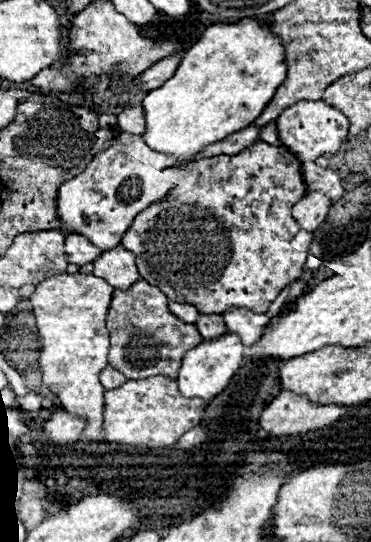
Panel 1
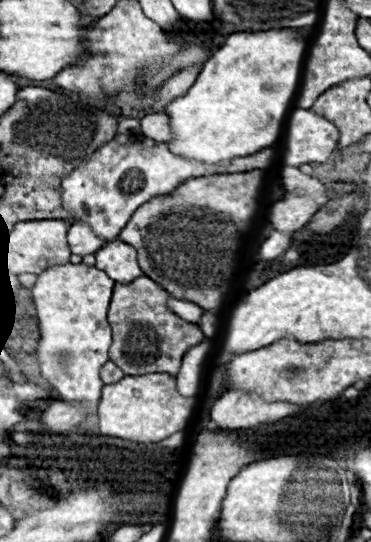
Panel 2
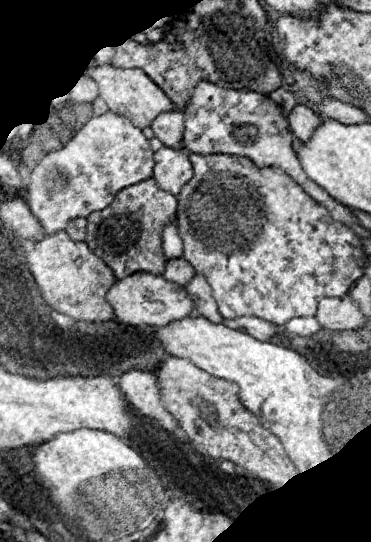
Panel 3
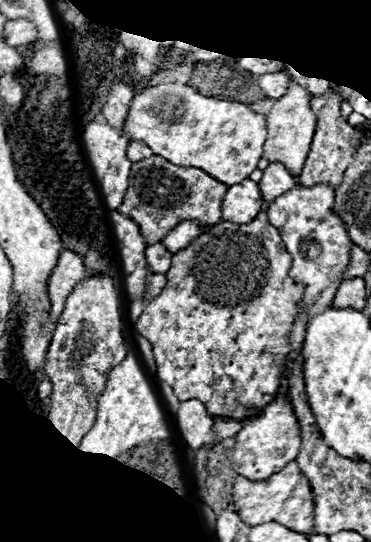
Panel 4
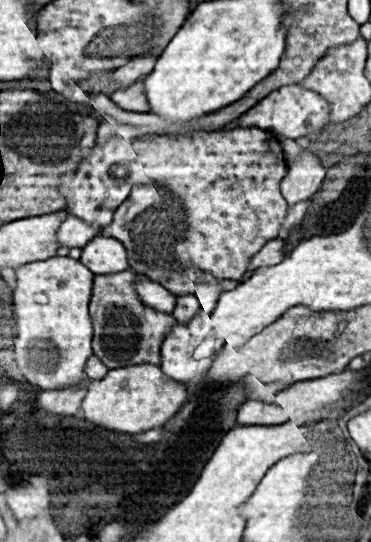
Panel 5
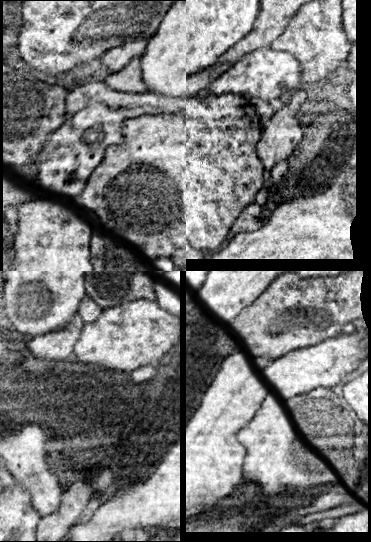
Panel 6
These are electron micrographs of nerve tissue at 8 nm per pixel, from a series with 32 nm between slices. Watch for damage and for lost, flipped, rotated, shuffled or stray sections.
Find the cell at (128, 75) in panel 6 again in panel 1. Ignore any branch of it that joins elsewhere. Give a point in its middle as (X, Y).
(131, 121)

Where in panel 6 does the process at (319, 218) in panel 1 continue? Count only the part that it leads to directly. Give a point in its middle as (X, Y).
(281, 136)

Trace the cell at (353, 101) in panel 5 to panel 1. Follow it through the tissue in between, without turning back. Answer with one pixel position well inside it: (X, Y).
(353, 94)

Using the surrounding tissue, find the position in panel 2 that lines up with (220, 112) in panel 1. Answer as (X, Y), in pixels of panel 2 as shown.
(248, 124)

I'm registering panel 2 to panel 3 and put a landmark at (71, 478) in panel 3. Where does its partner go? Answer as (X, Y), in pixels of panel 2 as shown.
(263, 522)

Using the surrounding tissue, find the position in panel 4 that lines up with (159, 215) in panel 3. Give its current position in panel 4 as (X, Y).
(196, 214)

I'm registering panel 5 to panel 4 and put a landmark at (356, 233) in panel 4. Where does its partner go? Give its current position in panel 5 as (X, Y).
(86, 138)

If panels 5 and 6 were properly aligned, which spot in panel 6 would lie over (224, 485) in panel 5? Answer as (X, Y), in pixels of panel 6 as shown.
(224, 411)

